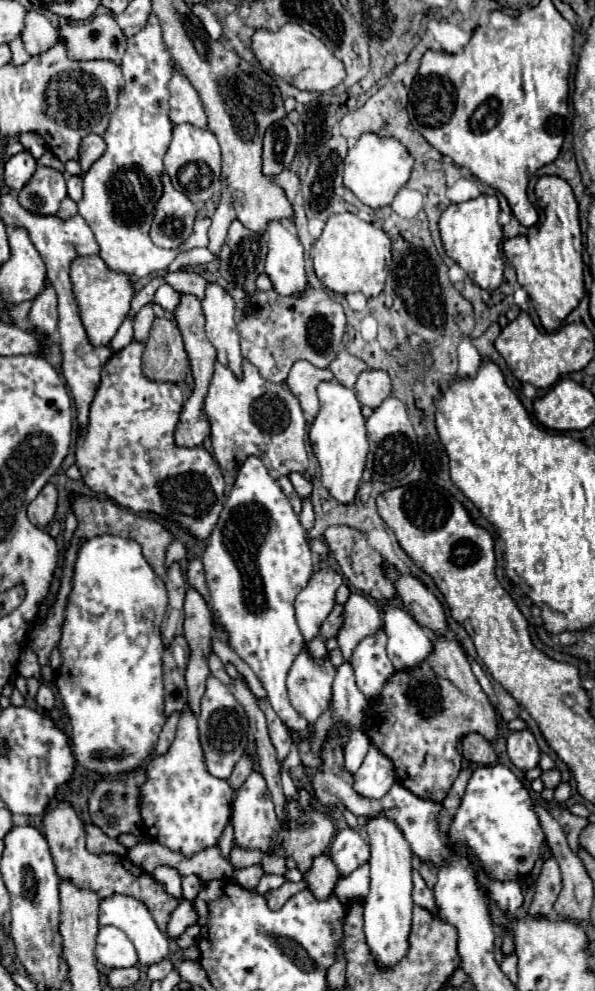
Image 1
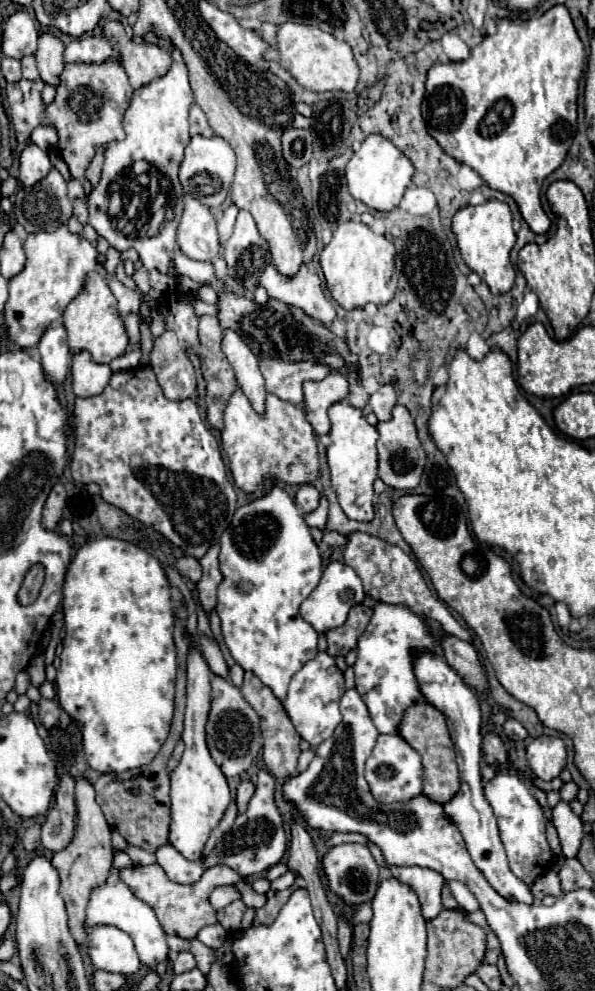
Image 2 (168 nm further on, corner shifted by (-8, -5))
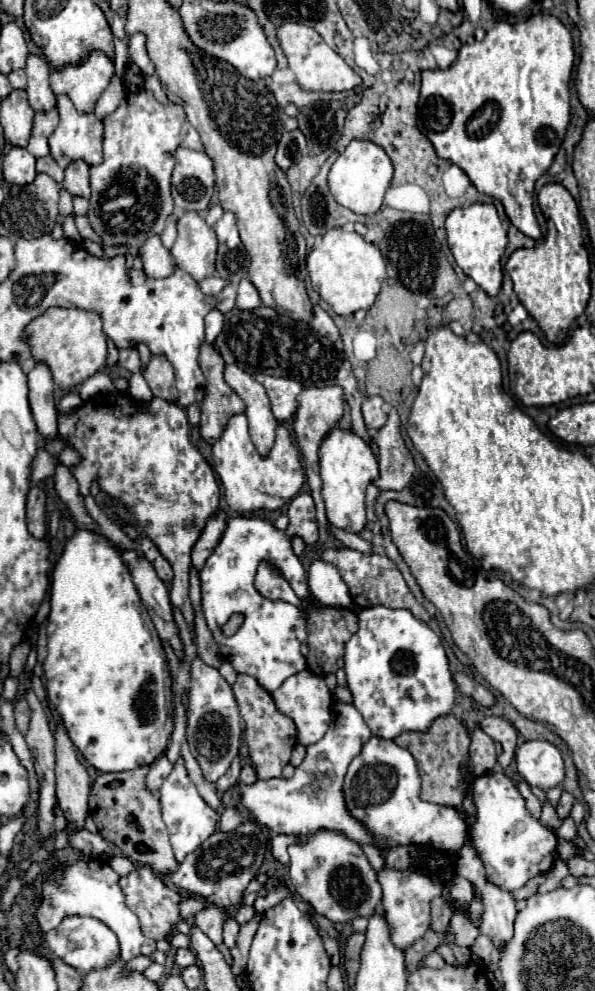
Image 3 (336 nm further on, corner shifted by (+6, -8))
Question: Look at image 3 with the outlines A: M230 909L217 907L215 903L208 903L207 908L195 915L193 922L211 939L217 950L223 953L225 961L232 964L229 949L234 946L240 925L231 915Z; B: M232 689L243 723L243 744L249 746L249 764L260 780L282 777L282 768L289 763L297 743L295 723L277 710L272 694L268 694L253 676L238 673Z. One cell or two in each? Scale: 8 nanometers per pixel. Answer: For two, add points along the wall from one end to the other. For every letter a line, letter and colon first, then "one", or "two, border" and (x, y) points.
A: two, border (231, 915), (224, 920), (221, 927), (222, 941), (228, 949)
B: one

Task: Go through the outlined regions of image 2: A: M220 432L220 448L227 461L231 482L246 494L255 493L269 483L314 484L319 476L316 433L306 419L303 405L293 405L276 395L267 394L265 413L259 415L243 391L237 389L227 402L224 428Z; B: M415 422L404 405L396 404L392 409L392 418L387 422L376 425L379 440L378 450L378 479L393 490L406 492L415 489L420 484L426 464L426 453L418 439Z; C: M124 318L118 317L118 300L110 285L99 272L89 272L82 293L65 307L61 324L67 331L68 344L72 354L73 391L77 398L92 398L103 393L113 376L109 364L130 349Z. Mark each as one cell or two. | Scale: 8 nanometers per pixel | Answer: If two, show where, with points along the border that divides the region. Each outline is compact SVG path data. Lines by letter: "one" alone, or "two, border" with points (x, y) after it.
A: one
B: one
C: two, border (72, 355), (84, 350), (95, 362), (108, 364)

